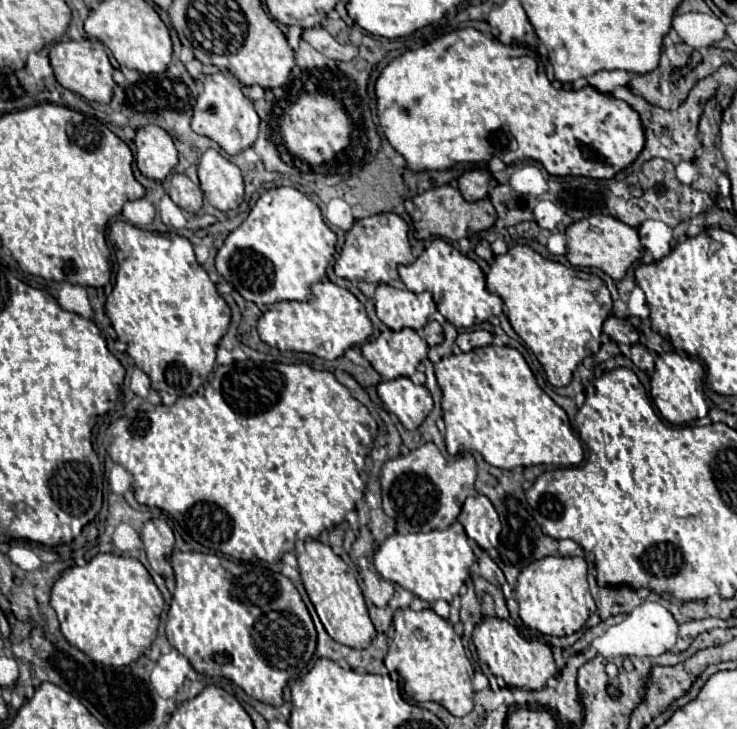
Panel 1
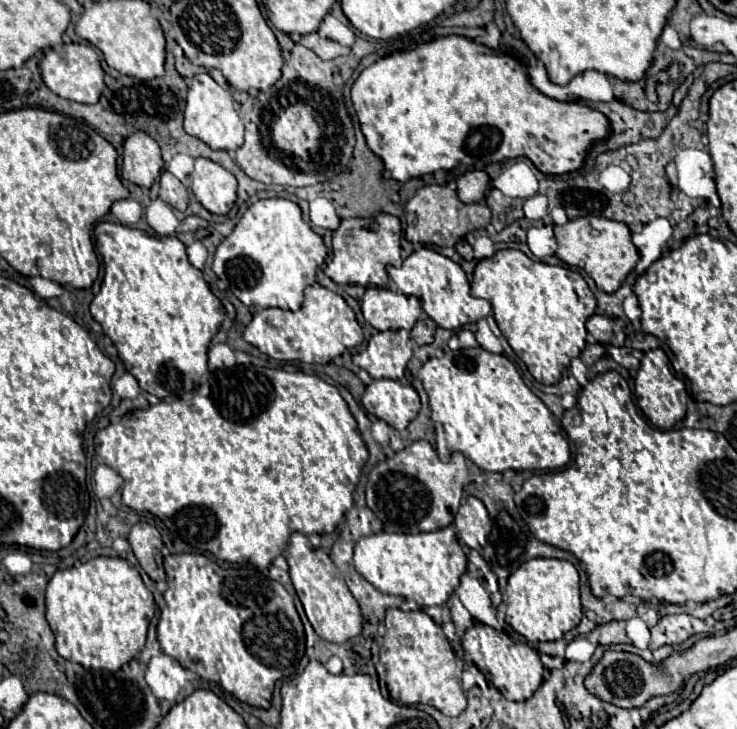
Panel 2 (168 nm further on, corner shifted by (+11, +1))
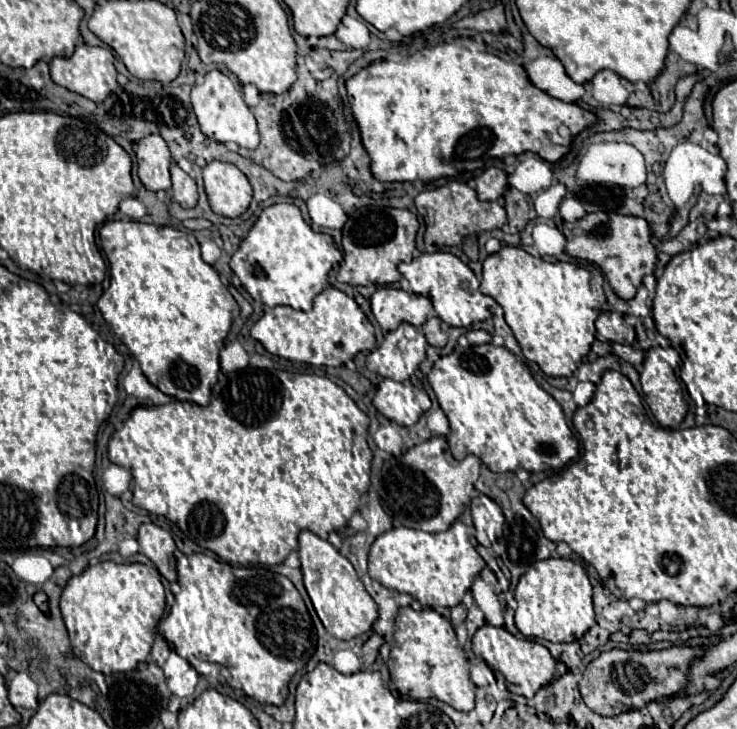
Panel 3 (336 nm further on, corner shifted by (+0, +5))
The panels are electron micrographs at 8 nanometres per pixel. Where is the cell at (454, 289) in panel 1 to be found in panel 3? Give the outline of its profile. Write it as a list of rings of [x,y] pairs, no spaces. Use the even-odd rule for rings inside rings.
[[[423,253],[411,263],[399,263],[399,271],[411,283],[411,291],[429,297],[437,317],[451,327],[469,327],[475,321],[485,321],[497,309],[497,303],[479,291],[475,273],[451,253]]]

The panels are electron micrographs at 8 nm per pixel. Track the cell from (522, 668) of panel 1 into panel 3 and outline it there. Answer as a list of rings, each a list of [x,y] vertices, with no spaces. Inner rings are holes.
[[[485,625],[478,629],[471,639],[473,653],[477,657],[483,657],[487,665],[495,671],[497,675],[503,675],[505,681],[509,681],[511,691],[517,695],[533,697],[537,689],[547,685],[553,679],[555,673],[555,659],[551,657],[549,649],[529,641],[529,639],[517,639],[503,627],[491,627]]]

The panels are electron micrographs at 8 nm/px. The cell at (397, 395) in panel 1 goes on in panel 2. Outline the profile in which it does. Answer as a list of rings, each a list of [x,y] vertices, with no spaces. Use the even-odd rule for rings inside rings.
[[[376,379],[366,387],[362,405],[368,413],[402,431],[418,415],[420,397],[410,385],[402,385],[394,379]]]

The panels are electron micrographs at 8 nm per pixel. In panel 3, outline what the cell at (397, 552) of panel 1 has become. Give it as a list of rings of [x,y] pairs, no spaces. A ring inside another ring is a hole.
[[[455,521],[443,533],[423,533],[409,527],[395,527],[379,535],[369,549],[369,577],[383,587],[409,593],[427,607],[455,607],[473,585],[485,561],[469,543],[467,527]]]

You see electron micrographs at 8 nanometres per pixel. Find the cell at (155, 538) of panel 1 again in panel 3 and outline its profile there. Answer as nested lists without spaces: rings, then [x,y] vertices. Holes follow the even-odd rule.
[[[145,521],[139,527],[137,541],[141,545],[141,553],[155,563],[155,567],[159,569],[159,573],[167,581],[175,581],[177,579],[177,571],[171,565],[171,555],[175,551],[173,537],[165,529],[153,525],[151,521]]]

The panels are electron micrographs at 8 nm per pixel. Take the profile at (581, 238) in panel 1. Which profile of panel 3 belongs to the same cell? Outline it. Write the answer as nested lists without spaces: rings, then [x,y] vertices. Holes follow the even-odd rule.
[[[587,213],[579,221],[565,223],[563,235],[567,237],[565,251],[571,257],[593,261],[595,265],[599,265],[613,291],[625,301],[633,299],[639,285],[643,283],[643,277],[655,271],[657,249],[651,243],[651,227],[641,217],[627,217],[617,213]]]

